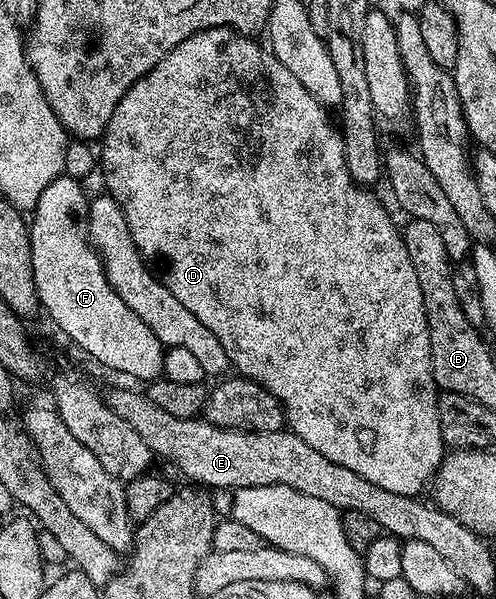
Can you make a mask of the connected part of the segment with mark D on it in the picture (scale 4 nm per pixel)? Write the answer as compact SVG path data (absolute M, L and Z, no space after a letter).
M227 26L207 28L196 32L190 38L178 42L178 46L174 46L174 50L170 50L170 54L166 54L166 58L162 58L162 62L154 65L145 76L138 78L138 82L134 82L134 86L130 86L130 90L126 90L126 94L122 94L122 102L118 102L118 106L114 106L114 114L104 131L102 143L99 145L101 148L98 148L98 164L102 172L104 168L104 184L108 187L105 188L107 195L114 197L120 203L120 209L126 218L126 226L130 226L130 238L134 238L134 246L138 246L140 257L144 263L155 271L160 282L166 286L166 290L170 290L170 294L174 294L174 298L178 298L178 302L182 302L182 306L186 306L186 310L190 310L190 314L194 314L194 318L198 318L198 322L202 322L202 326L206 326L206 330L210 330L210 334L214 334L214 338L218 338L218 342L222 342L222 350L226 350L229 365L233 369L237 368L240 371L237 373L241 377L258 382L263 388L270 390L270 394L274 394L274 398L278 398L278 402L284 407L287 427L295 436L302 438L302 442L306 442L306 446L314 446L314 450L318 450L318 454L326 454L326 458L330 458L330 462L338 462L338 466L346 466L346 470L354 470L354 474L362 474L362 478L366 478L366 482L374 482L374 486L382 486L382 490L390 490L394 494L403 496L419 497L420 491L423 488L425 491L429 487L430 481L440 469L440 463L446 455L446 445L438 422L438 406L436 405L438 389L432 373L430 326L426 318L422 286L418 286L418 274L414 274L414 262L407 253L401 229L398 226L396 229L391 214L380 205L379 198L372 193L375 191L354 183L350 178L350 170L346 166L344 157L344 138L340 135L339 127L334 123L333 117L332 120L328 117L329 109L318 103L314 94L310 94L310 90L306 90L306 86L302 86L302 82L298 82L298 78L294 78L294 74L290 74L290 70L286 70L286 66L282 66L282 62L278 62L278 58L273 56L271 51L266 50L263 43L260 45L256 40L259 39L234 32Z

